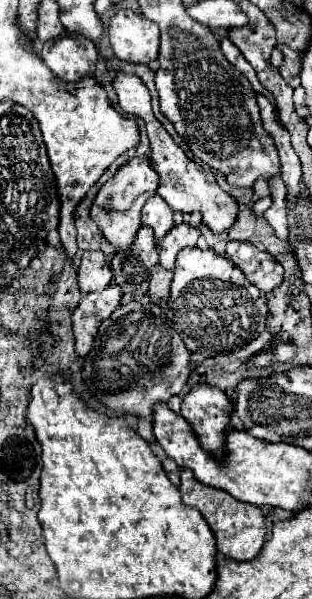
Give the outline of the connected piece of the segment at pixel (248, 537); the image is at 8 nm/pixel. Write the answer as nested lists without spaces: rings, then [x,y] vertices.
[[[183,470],[181,474],[181,496],[183,502],[187,506],[197,508],[203,518],[207,520],[209,528],[215,534],[217,540],[217,550],[231,558],[231,560],[251,560],[257,556],[257,552],[261,550],[261,546],[265,544],[265,514],[261,508],[251,506],[251,504],[243,504],[239,500],[235,500],[231,494],[225,494],[225,490],[217,490],[211,486],[205,486],[201,482],[197,482],[191,474],[191,470]]]

